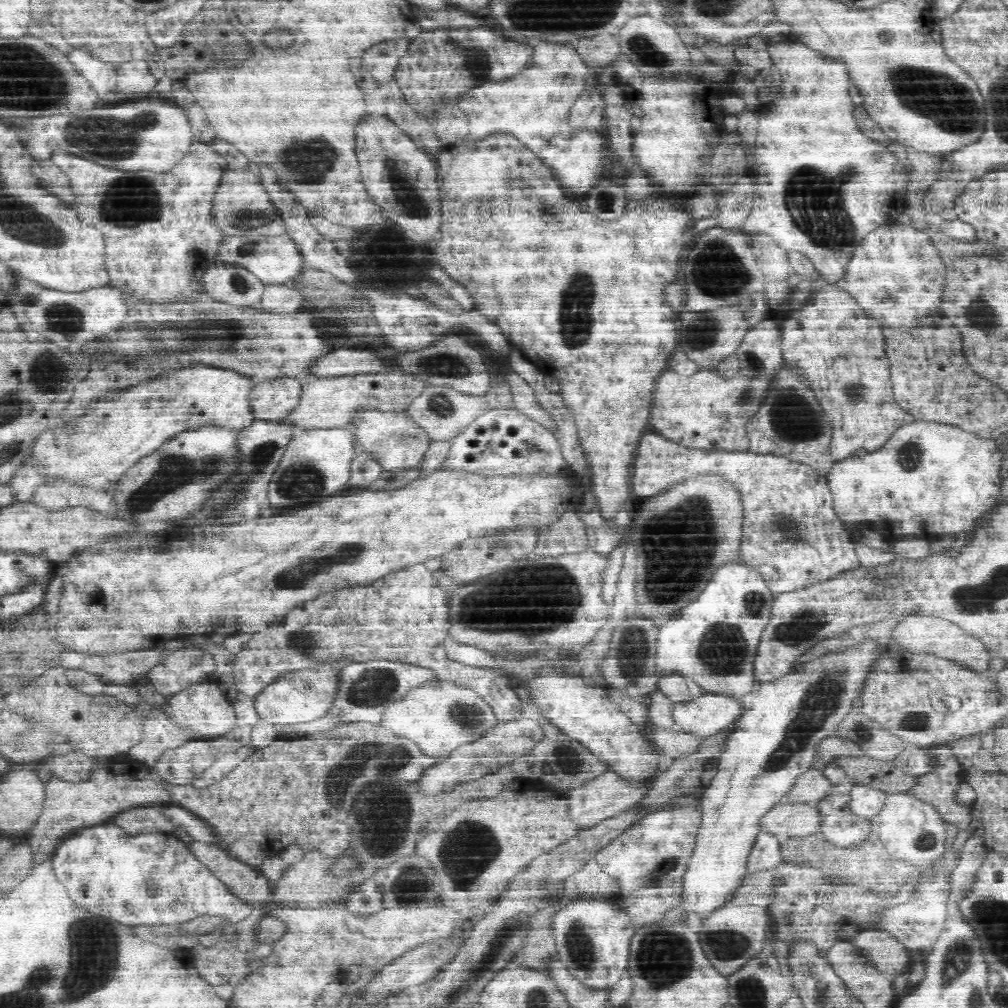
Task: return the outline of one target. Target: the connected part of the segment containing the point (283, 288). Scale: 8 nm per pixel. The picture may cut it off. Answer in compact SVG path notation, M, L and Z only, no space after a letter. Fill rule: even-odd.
M272 284L265 289L260 299L260 306L266 312L278 312L278 314L290 314L296 312L302 304L302 292L294 286L286 284Z

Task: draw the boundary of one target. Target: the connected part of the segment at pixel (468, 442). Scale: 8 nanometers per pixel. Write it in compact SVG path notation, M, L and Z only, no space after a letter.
M515 407L486 410L459 432L452 441L450 454L444 466L456 470L516 474L540 470L558 472L569 466L569 460L562 456L553 431Z

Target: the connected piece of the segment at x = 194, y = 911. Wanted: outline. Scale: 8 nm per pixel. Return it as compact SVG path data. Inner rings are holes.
M116 823L86 827L64 839L66 842L54 854L54 868L74 902L94 914L110 916L122 924L160 924L159 928L166 928L170 923L181 924L196 917L218 916L223 917L224 926L231 926L238 920L244 920L250 914L246 902L197 859L189 848L187 838L181 834L166 834L143 831L138 836L128 836Z

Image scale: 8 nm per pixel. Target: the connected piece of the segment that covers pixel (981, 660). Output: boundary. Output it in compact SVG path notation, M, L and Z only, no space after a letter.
M908 616L908 622L900 622L894 630L892 638L902 644L902 648L922 654L922 652L934 652L938 656L962 662L972 670L986 670L990 666L990 652L982 640L976 636L966 634L962 628L958 628L955 622L944 620L940 616Z

